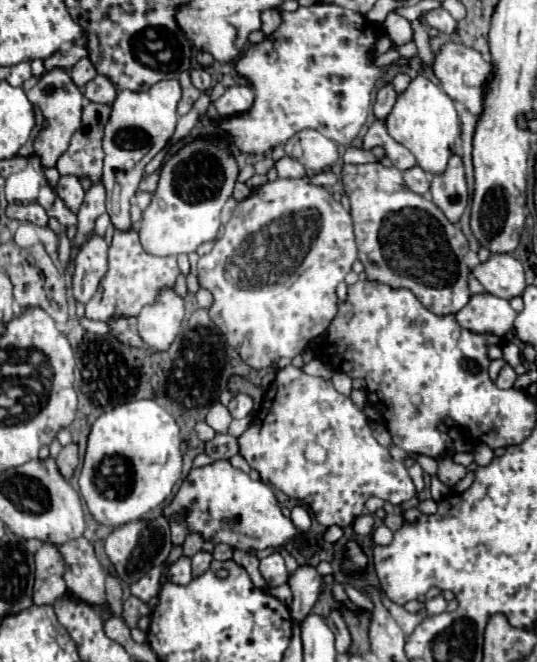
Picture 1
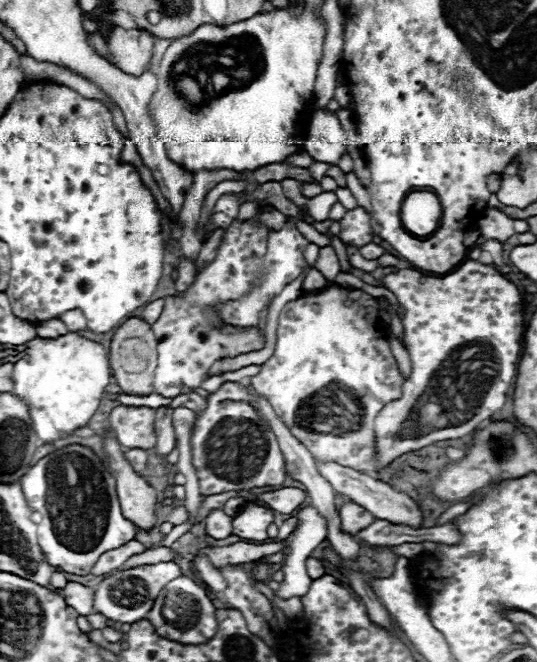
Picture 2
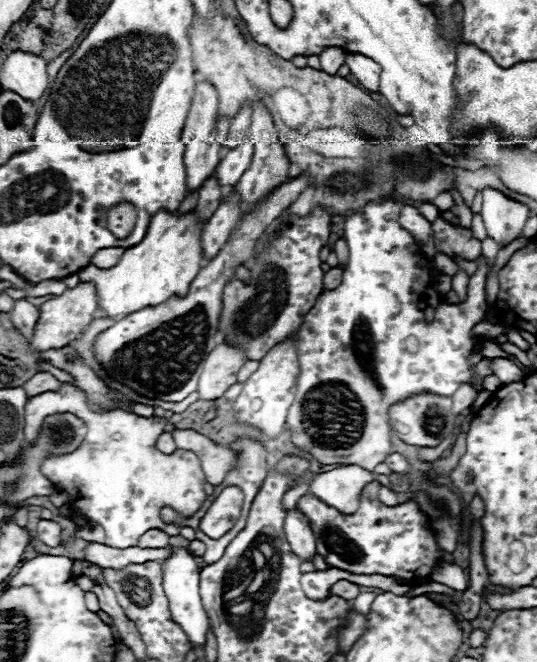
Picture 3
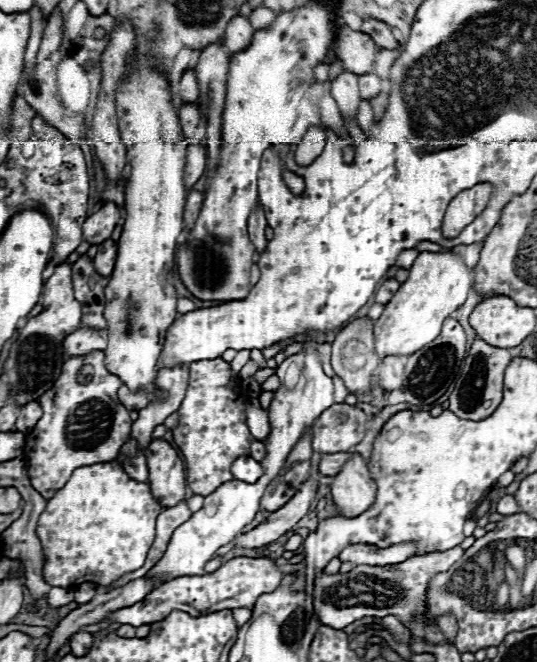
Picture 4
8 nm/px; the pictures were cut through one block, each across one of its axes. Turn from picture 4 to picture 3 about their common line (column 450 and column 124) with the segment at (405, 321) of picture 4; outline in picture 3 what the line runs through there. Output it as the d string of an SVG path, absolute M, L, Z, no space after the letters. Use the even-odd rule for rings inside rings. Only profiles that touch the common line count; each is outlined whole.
M158 210L152 216L152 222L148 226L148 232L144 236L142 242L138 242L136 246L128 248L122 256L122 260L118 262L118 266L108 268L108 270L100 270L96 266L86 266L84 270L80 270L80 280L92 280L96 282L96 290L98 290L98 306L106 312L106 316L118 316L118 314L130 314L136 310L142 310L146 306L158 306L160 302L166 302L170 296L174 294L186 294L188 286L192 282L192 278L200 272L202 268L202 260L204 260L204 252L202 252L202 222L196 216L196 210L188 212L188 214L172 214L168 210Z

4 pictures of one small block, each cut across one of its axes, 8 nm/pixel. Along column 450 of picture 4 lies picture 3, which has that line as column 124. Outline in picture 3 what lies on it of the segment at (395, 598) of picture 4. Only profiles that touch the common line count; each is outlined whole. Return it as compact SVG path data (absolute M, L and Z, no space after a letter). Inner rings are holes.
M90 542L84 548L84 560L102 566L102 568L124 568L130 562L146 562L146 560L166 560L170 558L172 550L170 546L166 548L156 548L156 550L144 550L138 546L130 548L112 548L106 544Z

